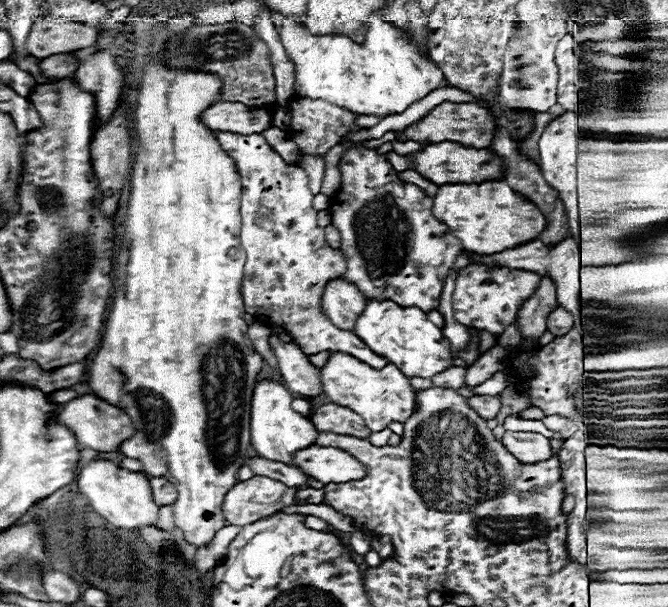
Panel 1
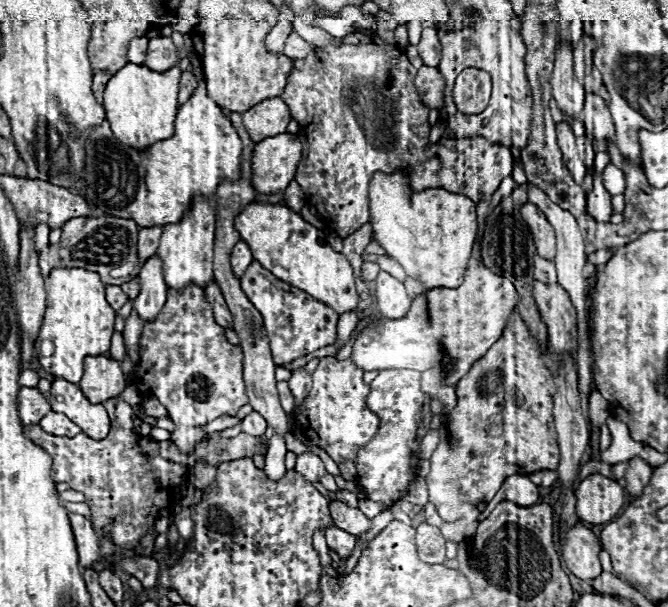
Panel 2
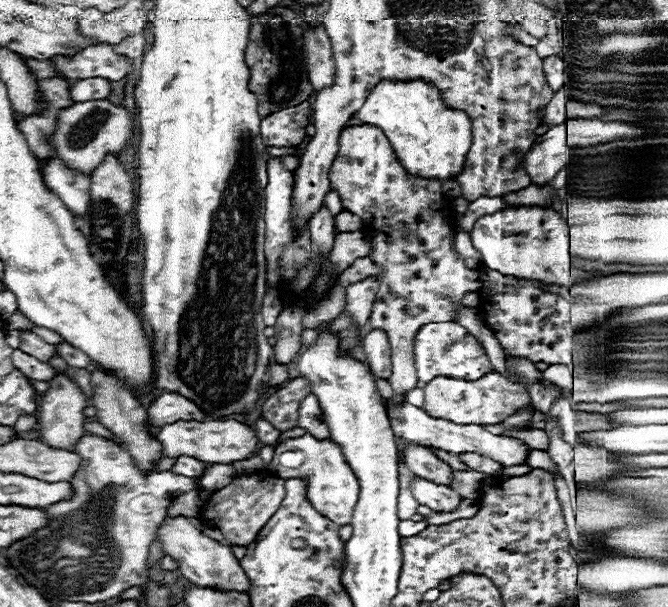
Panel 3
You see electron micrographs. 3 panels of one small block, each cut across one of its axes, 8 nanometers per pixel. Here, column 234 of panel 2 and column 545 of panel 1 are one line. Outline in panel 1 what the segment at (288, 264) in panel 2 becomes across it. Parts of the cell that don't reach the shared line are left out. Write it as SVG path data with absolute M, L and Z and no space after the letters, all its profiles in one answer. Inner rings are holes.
M496 180L482 184L442 184L434 198L432 212L448 224L464 250L476 254L496 254L532 242L548 226L548 220L534 202L518 196L506 182Z

